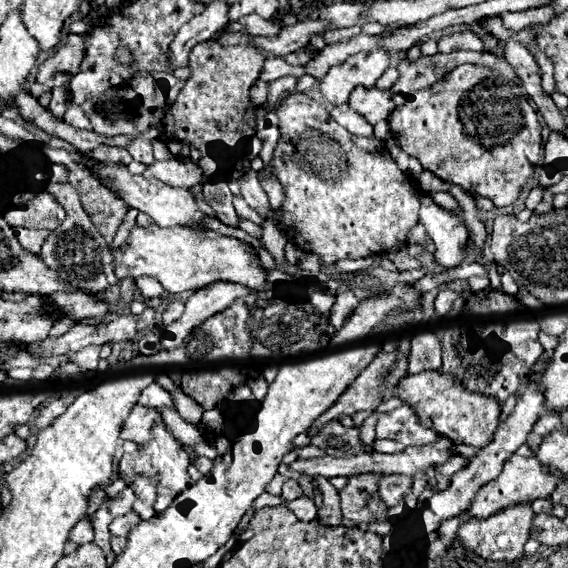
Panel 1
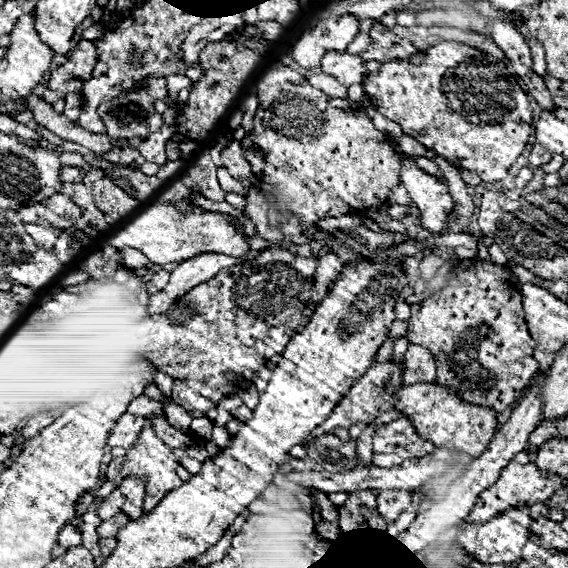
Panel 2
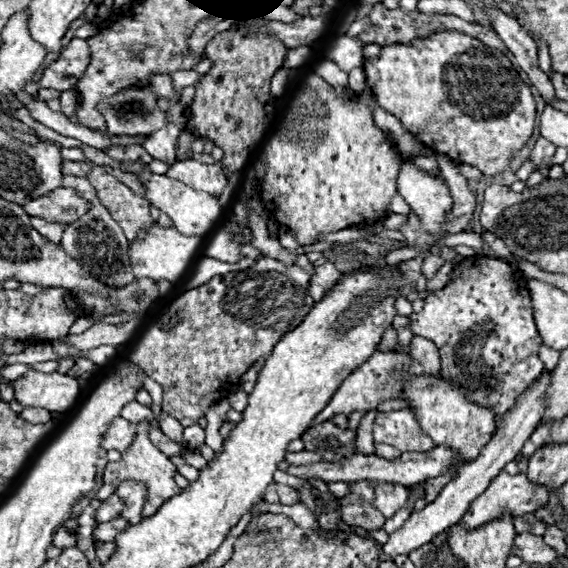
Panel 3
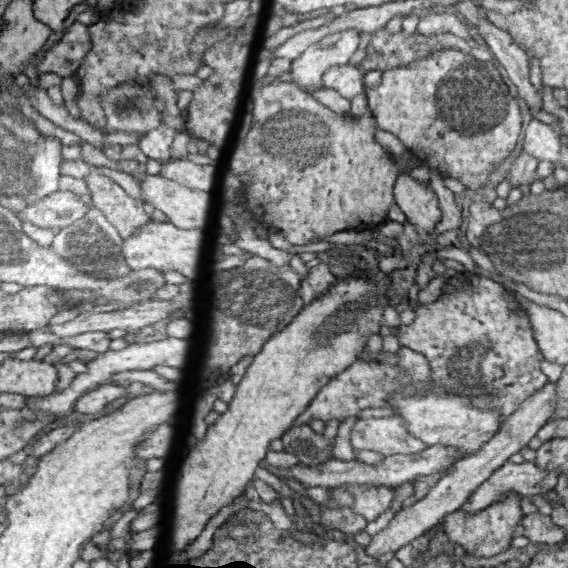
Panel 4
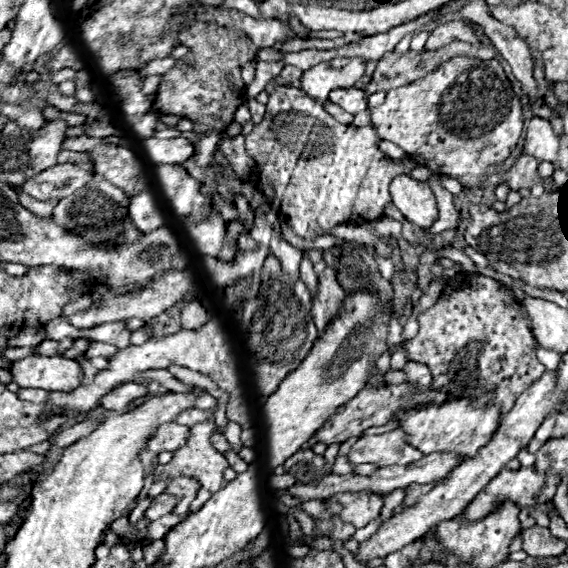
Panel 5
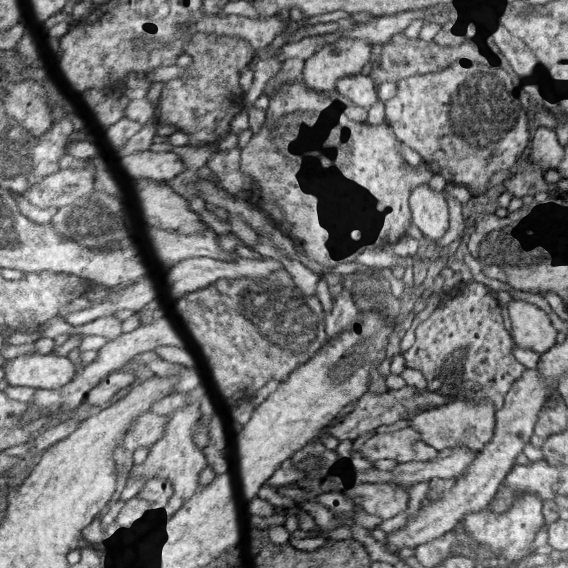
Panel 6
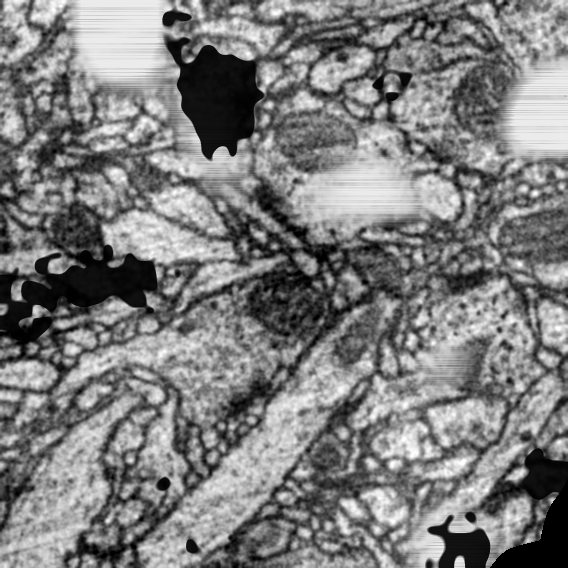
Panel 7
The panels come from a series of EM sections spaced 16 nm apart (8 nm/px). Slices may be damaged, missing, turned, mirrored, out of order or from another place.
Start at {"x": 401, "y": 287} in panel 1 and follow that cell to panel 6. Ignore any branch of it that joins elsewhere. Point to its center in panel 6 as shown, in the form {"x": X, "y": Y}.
{"x": 338, "y": 378}

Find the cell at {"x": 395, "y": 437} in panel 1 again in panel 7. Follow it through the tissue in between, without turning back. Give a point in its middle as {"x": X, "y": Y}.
{"x": 413, "y": 442}

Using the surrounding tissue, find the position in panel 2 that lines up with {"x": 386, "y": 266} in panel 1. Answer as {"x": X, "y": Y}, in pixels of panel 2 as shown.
{"x": 367, "y": 224}

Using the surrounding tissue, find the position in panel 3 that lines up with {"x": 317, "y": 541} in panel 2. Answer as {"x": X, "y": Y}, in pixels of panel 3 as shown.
{"x": 319, "y": 532}

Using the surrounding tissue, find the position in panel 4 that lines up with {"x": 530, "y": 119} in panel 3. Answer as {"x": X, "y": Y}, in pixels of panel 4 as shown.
{"x": 515, "y": 133}

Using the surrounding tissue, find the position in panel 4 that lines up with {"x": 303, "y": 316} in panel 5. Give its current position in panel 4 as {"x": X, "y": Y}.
{"x": 289, "y": 293}

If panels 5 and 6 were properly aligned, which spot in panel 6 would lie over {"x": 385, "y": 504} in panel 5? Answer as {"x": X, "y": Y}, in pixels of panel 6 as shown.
{"x": 412, "y": 497}

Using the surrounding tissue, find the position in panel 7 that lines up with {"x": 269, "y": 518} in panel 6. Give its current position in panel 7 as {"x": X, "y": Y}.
{"x": 296, "y": 511}

